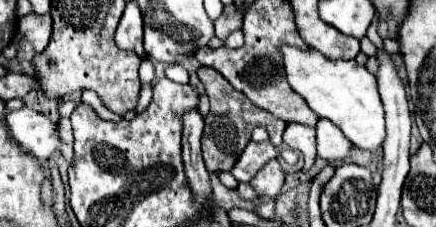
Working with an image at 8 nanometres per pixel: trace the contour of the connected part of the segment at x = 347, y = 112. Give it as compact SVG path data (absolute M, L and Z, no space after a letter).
M282 46L288 84L320 116L332 120L344 136L362 150L378 150L384 144L384 108L376 88L374 74L354 60L330 60L316 50L302 52L294 46Z

